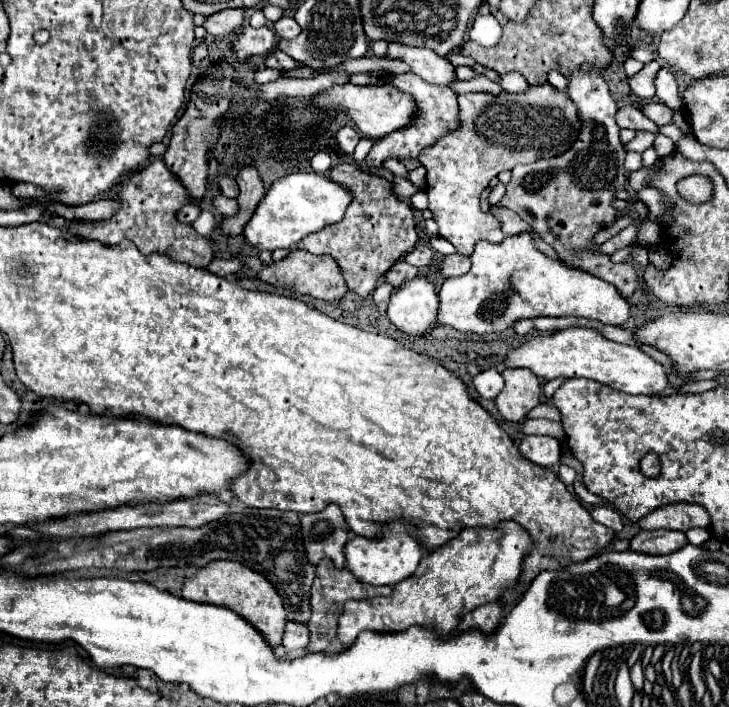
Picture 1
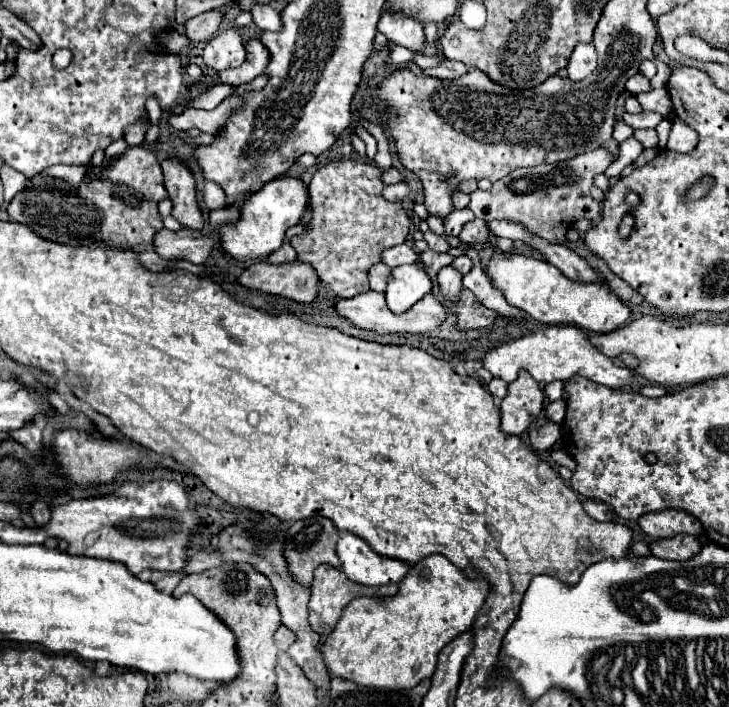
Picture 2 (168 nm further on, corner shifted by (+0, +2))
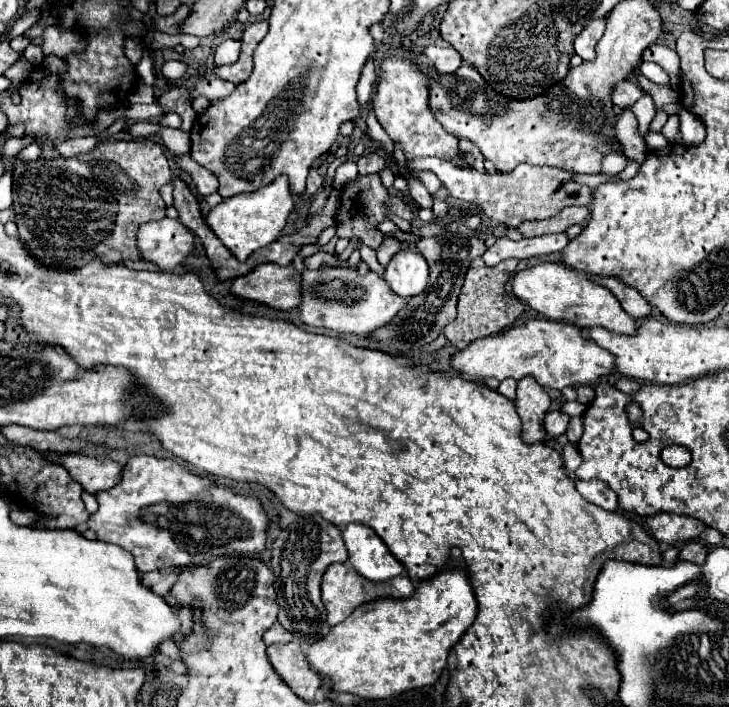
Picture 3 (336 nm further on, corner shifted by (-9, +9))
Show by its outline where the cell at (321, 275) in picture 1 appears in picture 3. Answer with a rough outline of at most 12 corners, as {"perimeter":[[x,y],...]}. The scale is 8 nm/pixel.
{"perimeter":[[261,263],[233,293],[275,309],[301,305],[301,273]]}

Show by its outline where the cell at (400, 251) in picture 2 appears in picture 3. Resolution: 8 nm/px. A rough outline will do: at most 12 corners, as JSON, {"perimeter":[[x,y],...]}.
{"perimeter":[[385,237],[377,259],[387,265],[405,245],[395,237]]}

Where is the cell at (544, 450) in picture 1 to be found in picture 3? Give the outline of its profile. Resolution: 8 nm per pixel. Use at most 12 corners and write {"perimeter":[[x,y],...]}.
{"perimeter":[[561,411],[545,415],[545,433],[551,441],[563,435],[569,415]]}

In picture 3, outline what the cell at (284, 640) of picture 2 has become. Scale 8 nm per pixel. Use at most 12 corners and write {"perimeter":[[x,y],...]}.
{"perimeter":[[275,623],[265,635],[265,643],[285,643],[293,637],[281,623]]}

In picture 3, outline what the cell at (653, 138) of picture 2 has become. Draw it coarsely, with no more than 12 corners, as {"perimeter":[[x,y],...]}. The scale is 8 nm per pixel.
{"perimeter":[[669,117],[661,133],[669,143],[679,141],[679,117]]}

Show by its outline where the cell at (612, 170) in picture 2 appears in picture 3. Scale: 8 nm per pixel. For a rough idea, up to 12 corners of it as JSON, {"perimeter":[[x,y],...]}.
{"perimeter":[[647,131],[645,143],[649,151],[669,145],[661,133]]}

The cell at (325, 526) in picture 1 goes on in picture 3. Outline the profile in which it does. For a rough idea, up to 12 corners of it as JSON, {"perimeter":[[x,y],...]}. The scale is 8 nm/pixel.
{"perimeter":[[299,517],[273,541],[279,623],[329,633],[321,577],[345,563],[341,529]]}

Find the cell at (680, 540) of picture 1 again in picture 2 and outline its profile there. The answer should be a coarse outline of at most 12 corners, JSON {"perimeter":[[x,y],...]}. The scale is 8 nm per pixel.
{"perimeter":[[690,534],[656,540],[652,556],[662,560],[690,560],[700,552],[698,538]]}

